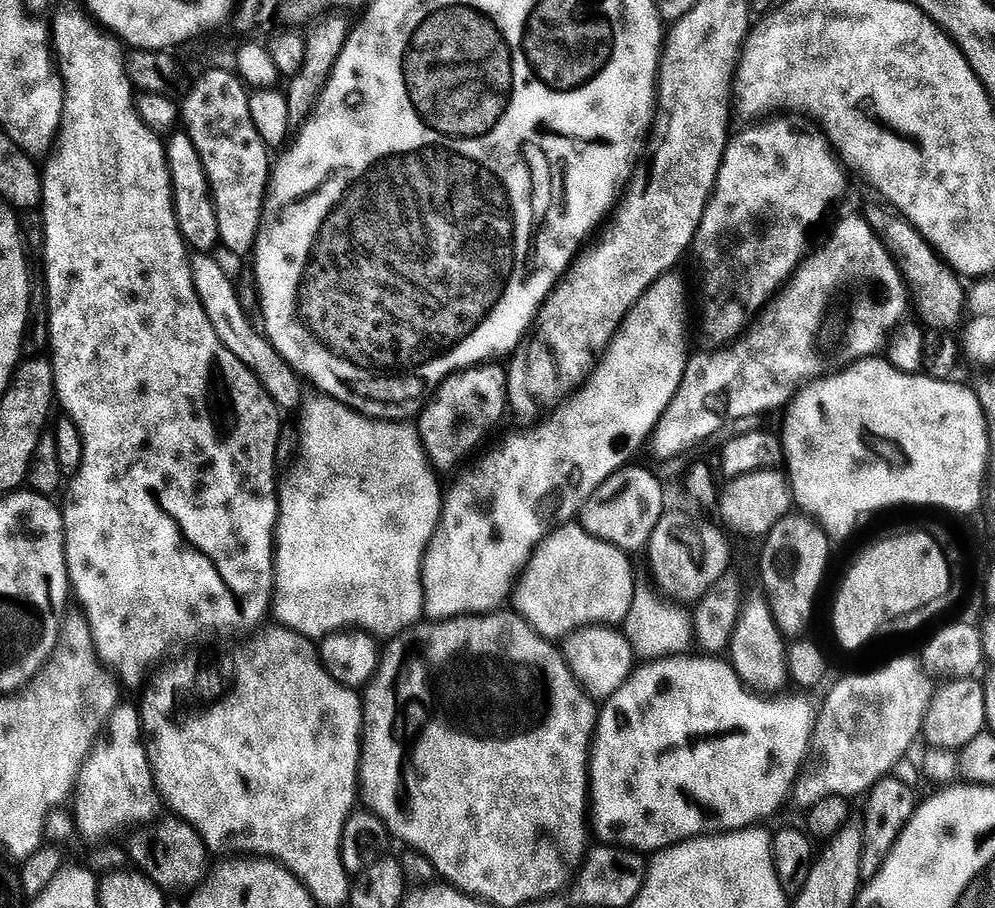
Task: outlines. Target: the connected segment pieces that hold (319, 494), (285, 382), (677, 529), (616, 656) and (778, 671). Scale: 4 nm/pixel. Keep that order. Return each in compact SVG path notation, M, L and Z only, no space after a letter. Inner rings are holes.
M312 394L303 401L300 415L300 461L292 468L288 477L283 477L278 488L280 498L280 520L276 523L276 543L274 559L276 561L276 583L274 585L274 616L285 628L309 638L325 638L333 633L356 629L369 633L373 637L388 636L395 638L401 632L407 632L424 616L424 556L428 545L440 526L441 512L444 508L444 496L438 479L438 473L428 459L424 443L420 441L419 431L408 424L391 424L388 420L371 420L357 410L336 400L332 396Z
M200 254L192 260L192 277L196 293L206 310L206 318L210 318L210 326L214 326L214 334L218 334L222 346L226 346L226 350L230 350L234 358L242 361L256 375L258 382L266 390L266 394L270 394L277 408L299 409L302 404L301 377L284 361L282 354L276 352L275 346L269 342L268 337L258 331L257 325L255 328L248 321L248 316L244 313L244 304L240 301L231 278L224 273L223 266L214 257L215 255L212 254Z
M668 510L650 538L646 555L652 563L652 576L657 584L655 587L665 597L676 602L699 602L729 573L728 563L732 560L732 548L728 545L727 538L714 525L707 524L704 520L695 520L684 512Z
M612 626L584 627L563 641L562 651L568 668L574 674L585 694L593 701L603 702L613 696L632 677L638 657L623 631Z
M745 607L740 614L740 621L734 630L732 647L730 649L730 663L740 676L741 682L747 684L756 694L780 694L787 684L790 684L788 670L787 647L780 648L786 643L786 637L772 617L771 607ZM776 648L780 649L776 649Z

